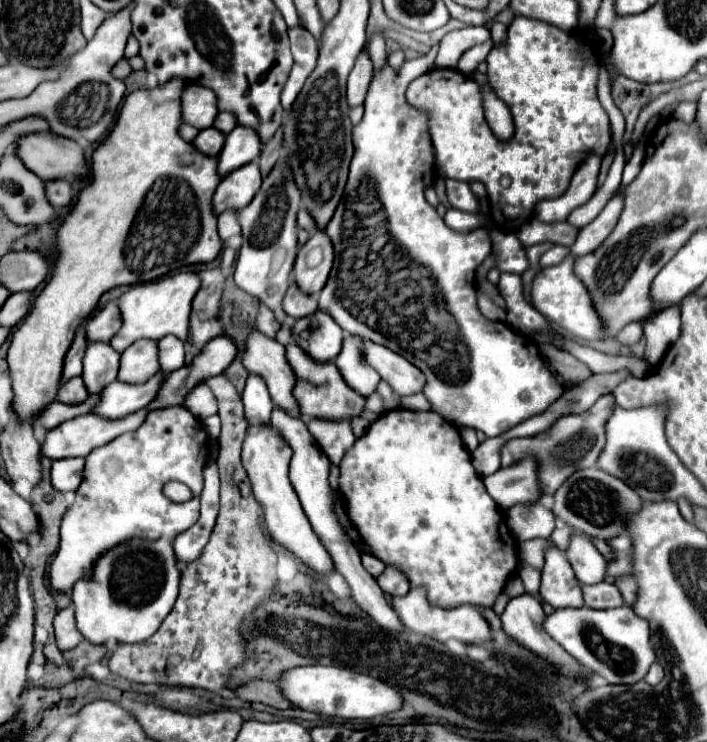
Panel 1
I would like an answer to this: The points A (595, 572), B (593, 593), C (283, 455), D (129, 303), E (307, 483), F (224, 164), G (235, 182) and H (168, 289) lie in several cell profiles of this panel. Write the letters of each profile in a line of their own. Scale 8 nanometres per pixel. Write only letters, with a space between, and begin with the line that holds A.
A
B
C
D H
E
F
G

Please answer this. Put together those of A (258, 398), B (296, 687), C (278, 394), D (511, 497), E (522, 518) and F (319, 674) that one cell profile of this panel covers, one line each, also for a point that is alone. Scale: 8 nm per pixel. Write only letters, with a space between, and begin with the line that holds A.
A
B F
C
D
E

